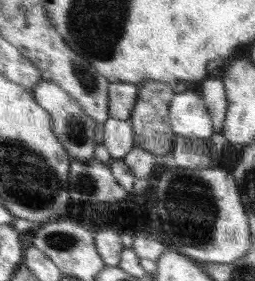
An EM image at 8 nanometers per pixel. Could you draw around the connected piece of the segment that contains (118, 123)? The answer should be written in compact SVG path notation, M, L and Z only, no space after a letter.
M107 118L104 123L105 148L112 157L121 158L135 147L135 138L129 120Z

